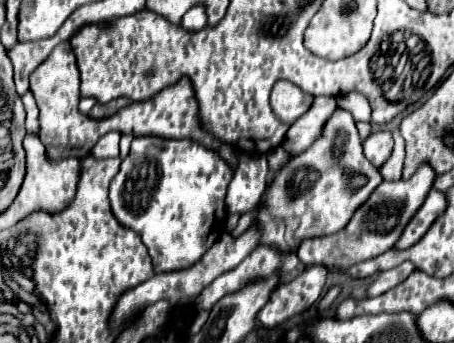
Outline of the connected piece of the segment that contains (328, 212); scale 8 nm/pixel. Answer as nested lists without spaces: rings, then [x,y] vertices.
[[[335,109],[323,125],[317,141],[303,153],[293,155],[269,179],[261,201],[261,213],[257,213],[257,225],[261,231],[259,245],[275,245],[279,251],[295,253],[305,239],[337,233],[381,181],[381,173],[363,155],[351,113]]]

